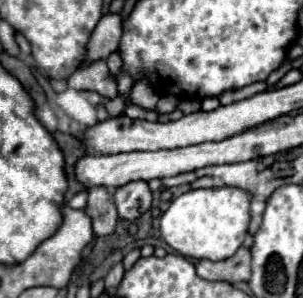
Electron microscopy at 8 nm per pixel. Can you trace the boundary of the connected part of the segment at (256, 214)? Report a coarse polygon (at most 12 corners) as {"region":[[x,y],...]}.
{"region":[[251,199],[251,235],[259,229],[265,201]]}

